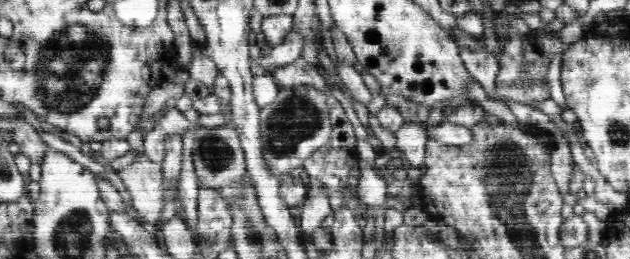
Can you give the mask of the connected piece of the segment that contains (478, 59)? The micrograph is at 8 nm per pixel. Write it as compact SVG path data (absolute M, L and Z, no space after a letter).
M460 46L460 59L470 76L484 88L486 94L492 92L492 84L498 75L497 55L486 50L472 51L468 46Z

